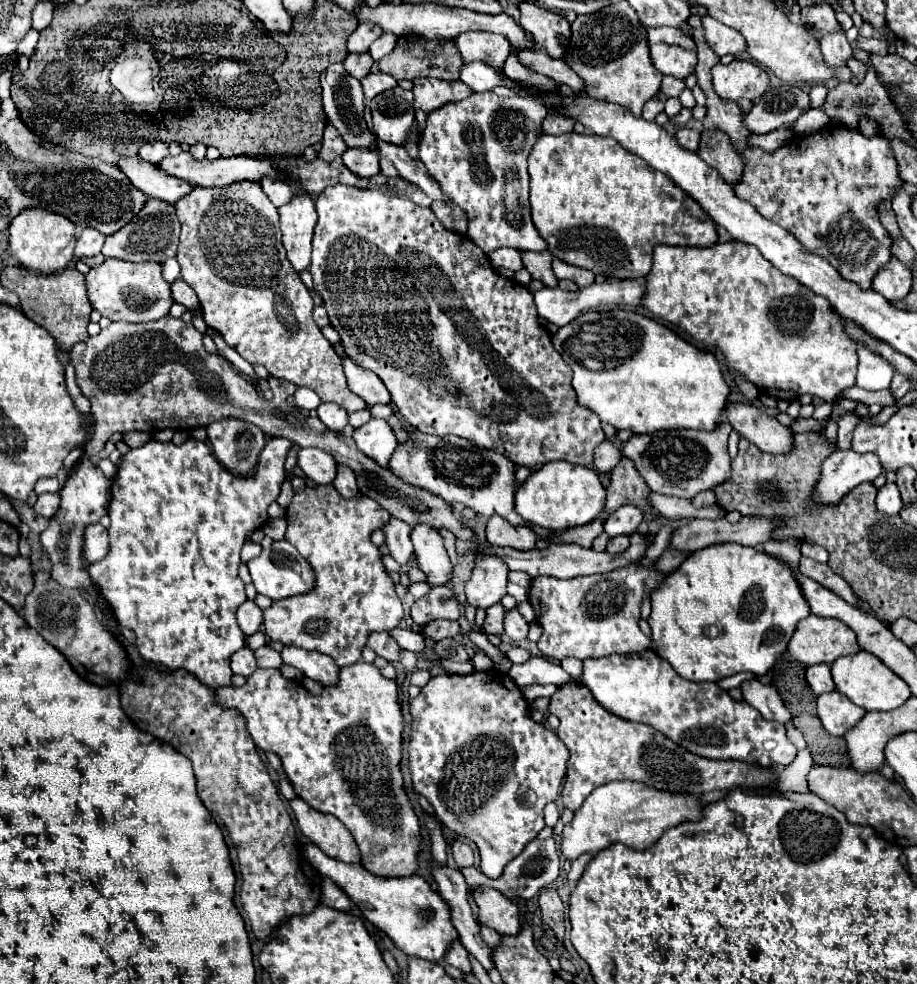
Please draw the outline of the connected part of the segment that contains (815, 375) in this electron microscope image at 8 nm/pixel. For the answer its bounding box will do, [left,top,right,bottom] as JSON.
[642,242,858,402]

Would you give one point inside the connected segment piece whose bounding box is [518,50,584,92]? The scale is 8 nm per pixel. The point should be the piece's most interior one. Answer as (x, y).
(540, 61)

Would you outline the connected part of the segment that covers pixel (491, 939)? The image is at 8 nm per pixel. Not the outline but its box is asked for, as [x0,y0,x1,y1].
[480,926,500,948]

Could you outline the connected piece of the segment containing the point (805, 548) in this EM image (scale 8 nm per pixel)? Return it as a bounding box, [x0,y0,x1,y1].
[801,542,829,563]

